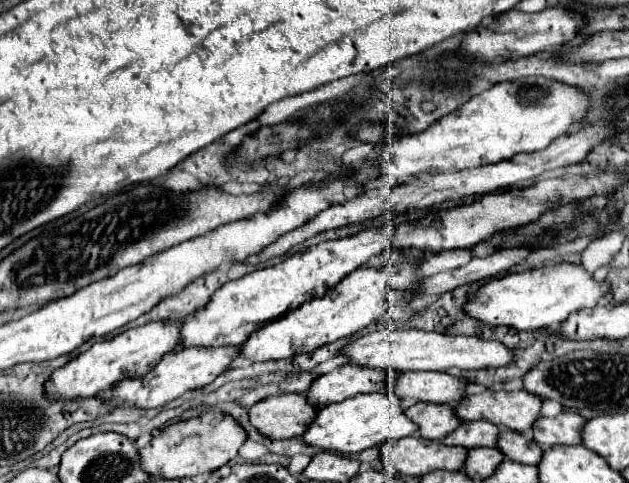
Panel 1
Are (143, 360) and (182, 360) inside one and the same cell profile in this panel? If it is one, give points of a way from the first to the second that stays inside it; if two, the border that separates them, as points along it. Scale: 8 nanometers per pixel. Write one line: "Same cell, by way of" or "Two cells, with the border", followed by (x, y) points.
Two cells, with the border (125, 381), (130, 378), (143, 378), (146, 374), (150, 373), (150, 370), (154, 369), (156, 364), (162, 361), (166, 354), (184, 349), (185, 347)

